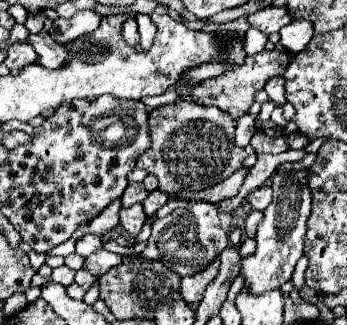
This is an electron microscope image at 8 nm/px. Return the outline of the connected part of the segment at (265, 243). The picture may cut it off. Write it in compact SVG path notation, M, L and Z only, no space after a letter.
M310 168L272 174L274 200L272 200L270 208L264 210L264 218L258 224L258 232L256 232L258 250L254 256L242 258L240 274L246 276L244 286L248 286L252 294L262 294L266 290L280 288L284 282L288 282L294 272L296 262L302 256L306 220L310 216L310 202L312 202L308 176L310 176Z

